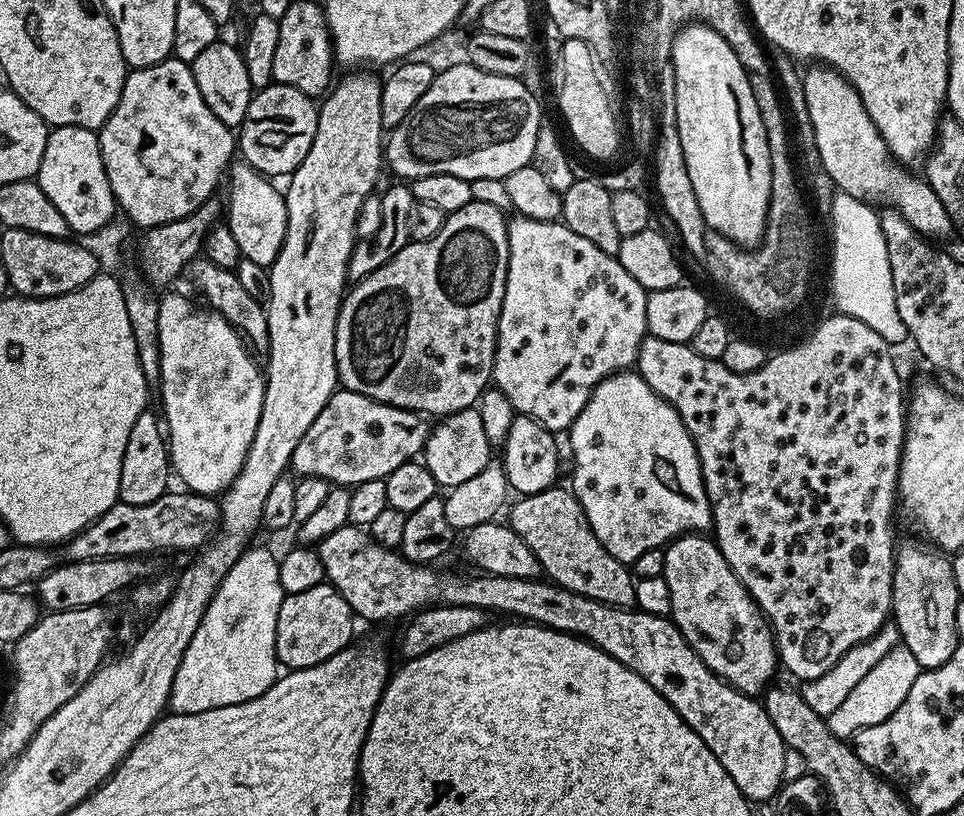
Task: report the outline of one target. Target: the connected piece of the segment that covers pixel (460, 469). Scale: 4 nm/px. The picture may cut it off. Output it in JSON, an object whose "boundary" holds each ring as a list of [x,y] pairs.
{"boundary":[[[479,407],[463,408],[461,412],[451,413],[439,421],[440,424],[428,433],[428,440],[424,443],[422,462],[430,470],[441,489],[451,490],[482,474],[485,467],[493,459],[494,444],[488,440],[486,430],[483,429]]]}

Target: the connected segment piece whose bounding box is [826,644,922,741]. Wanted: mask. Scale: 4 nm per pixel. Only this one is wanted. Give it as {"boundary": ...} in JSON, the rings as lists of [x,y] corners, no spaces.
{"boundary":[[[903,644],[895,646],[852,688],[842,705],[826,718],[829,730],[838,739],[847,741],[853,739],[858,730],[885,721],[905,701],[921,671],[920,663],[907,647]]]}

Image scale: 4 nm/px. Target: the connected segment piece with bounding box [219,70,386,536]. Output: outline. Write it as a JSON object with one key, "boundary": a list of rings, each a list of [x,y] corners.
{"boundary":[[[356,70],[348,74],[340,85],[337,83],[323,97],[318,108],[318,130],[314,134],[310,154],[302,158],[287,181],[288,188],[284,192],[288,215],[286,238],[282,242],[282,250],[278,250],[278,258],[268,268],[268,368],[266,364],[262,414],[240,475],[228,485],[222,496],[224,504],[222,500],[219,505],[222,528],[232,536],[248,536],[256,527],[261,527],[260,511],[266,502],[266,494],[270,494],[270,486],[274,486],[274,482],[285,475],[298,442],[304,437],[306,430],[310,430],[314,418],[318,418],[318,414],[338,388],[336,319],[349,283],[350,254],[358,242],[356,219],[358,210],[362,210],[362,202],[366,202],[366,198],[377,191],[376,179],[380,176],[380,164],[382,168],[382,161],[386,156],[386,130],[382,126],[380,89],[382,80],[379,75],[363,76],[360,72],[363,71]]]}

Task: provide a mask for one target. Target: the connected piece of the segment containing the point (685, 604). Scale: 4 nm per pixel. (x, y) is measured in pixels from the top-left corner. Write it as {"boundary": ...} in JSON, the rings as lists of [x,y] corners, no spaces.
{"boundary":[[[685,534],[671,541],[663,553],[662,577],[669,586],[670,619],[676,629],[715,676],[721,676],[748,696],[763,693],[773,683],[772,675],[778,669],[776,637],[764,613],[732,572],[715,539],[704,534]]]}

